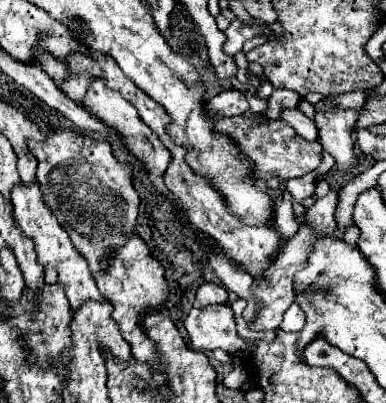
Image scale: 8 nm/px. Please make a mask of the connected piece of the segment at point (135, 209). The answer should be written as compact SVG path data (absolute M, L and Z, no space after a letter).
M59 130L57 136L47 138L41 144L31 144L33 156L39 160L37 168L37 180L43 188L43 200L47 200L47 206L51 212L55 212L55 218L63 228L67 228L71 242L79 250L79 254L87 260L89 270L93 274L99 274L109 268L113 256L123 248L123 244L137 234L137 214L139 214L139 192L133 186L131 178L131 166L127 162L119 162L113 156L113 150L105 138L93 138L85 136L75 130Z

